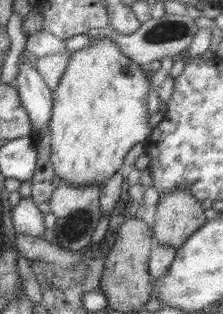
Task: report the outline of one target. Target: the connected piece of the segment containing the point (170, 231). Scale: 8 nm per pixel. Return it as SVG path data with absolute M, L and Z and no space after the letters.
M186 187L162 194L153 227L156 244L178 250L207 221L206 205Z

